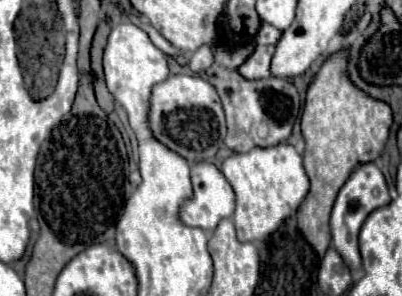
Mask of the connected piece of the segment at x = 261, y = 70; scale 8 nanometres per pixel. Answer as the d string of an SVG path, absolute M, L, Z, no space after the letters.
M255 46L249 60L241 66L241 74L245 78L269 78L273 52L275 52L275 46Z

